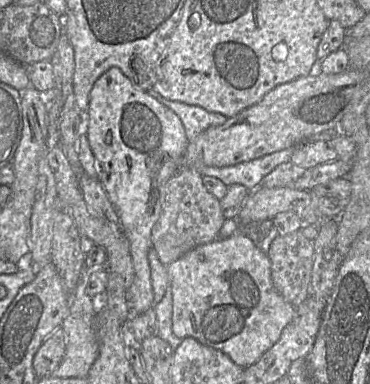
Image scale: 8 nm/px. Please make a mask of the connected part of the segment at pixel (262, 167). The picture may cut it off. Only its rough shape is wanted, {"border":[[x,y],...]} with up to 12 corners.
{"border":[[295,147],[226,167],[202,166],[201,176],[226,186],[240,184],[250,192]]}

